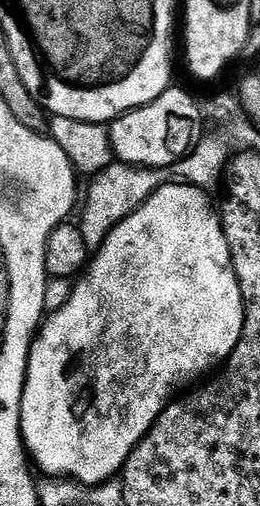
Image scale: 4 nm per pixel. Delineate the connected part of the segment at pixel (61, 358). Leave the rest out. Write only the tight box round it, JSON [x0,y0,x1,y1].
[22,182,244,484]

